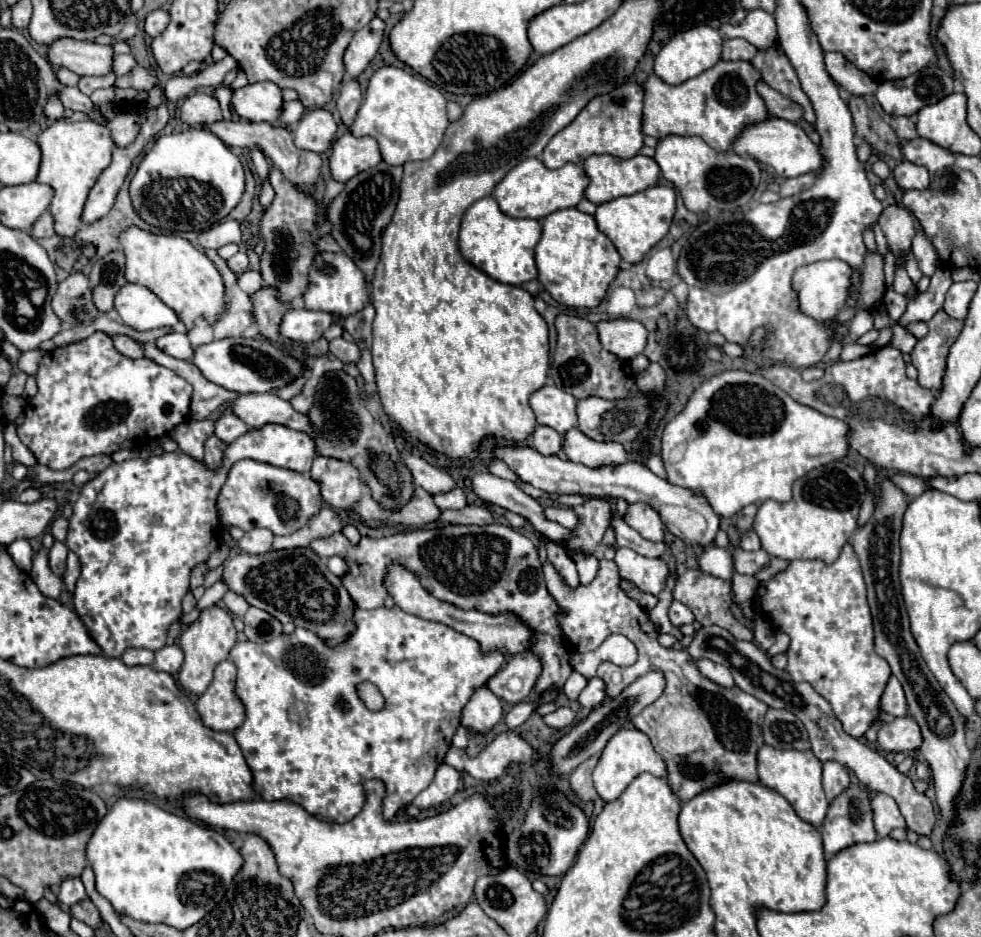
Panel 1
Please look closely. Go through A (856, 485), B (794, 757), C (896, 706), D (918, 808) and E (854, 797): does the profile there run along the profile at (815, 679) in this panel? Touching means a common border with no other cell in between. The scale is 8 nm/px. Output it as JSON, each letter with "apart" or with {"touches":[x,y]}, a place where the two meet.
{"A":{"touches":[821,559]},"B":"apart","C":{"touches":[882,692]},"D":{"touches":[824,699]},"E":"apart"}

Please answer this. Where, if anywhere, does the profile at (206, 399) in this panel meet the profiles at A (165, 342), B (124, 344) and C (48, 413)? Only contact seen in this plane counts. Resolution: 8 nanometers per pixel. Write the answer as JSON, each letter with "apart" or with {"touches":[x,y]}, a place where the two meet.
{"A":{"touches":[170,355]},"B":{"touches":[142,348]},"C":{"touches":[178,375]}}

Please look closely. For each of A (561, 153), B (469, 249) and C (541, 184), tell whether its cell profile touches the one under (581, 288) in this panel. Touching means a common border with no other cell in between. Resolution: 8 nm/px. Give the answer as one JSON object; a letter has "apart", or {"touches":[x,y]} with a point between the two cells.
{"A":"apart","B":{"touches":[535,247]},"C":{"touches":[556,211]}}

